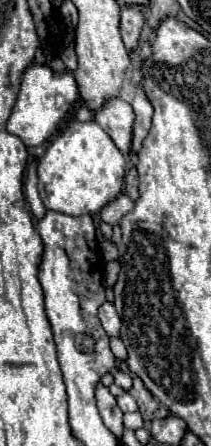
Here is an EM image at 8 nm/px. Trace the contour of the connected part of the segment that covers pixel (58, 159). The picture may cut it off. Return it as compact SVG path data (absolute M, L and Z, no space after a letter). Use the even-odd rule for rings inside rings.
M74 121L62 131L62 135L58 135L48 145L44 157L40 159L40 165L38 165L40 199L46 209L52 209L52 211L58 211L64 215L98 213L104 205L108 205L112 199L116 199L120 195L122 185L124 185L124 171L126 171L124 165L126 165L126 159L124 159L122 151L118 151L118 147L110 139L110 135L106 135L96 121L86 121L86 123Z

